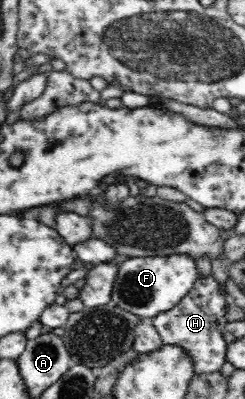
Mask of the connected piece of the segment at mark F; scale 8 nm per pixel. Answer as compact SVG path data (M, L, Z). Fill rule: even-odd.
M171 254L162 258L157 258L156 256L145 256L145 258L131 257L121 263L121 268L119 268L117 278L115 278L115 284L109 293L109 299L119 308L152 320L155 316L159 316L161 312L171 310L173 306L177 306L178 302L181 302L183 297L187 296L193 283L198 278L195 265L196 262L190 256L185 256L184 254Z

